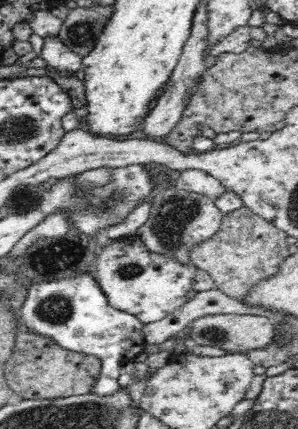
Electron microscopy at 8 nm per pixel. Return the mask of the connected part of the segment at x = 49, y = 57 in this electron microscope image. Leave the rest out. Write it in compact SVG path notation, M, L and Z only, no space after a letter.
M57 34L43 39L44 46L40 56L49 68L66 77L74 76L81 69L82 56L75 54Z

